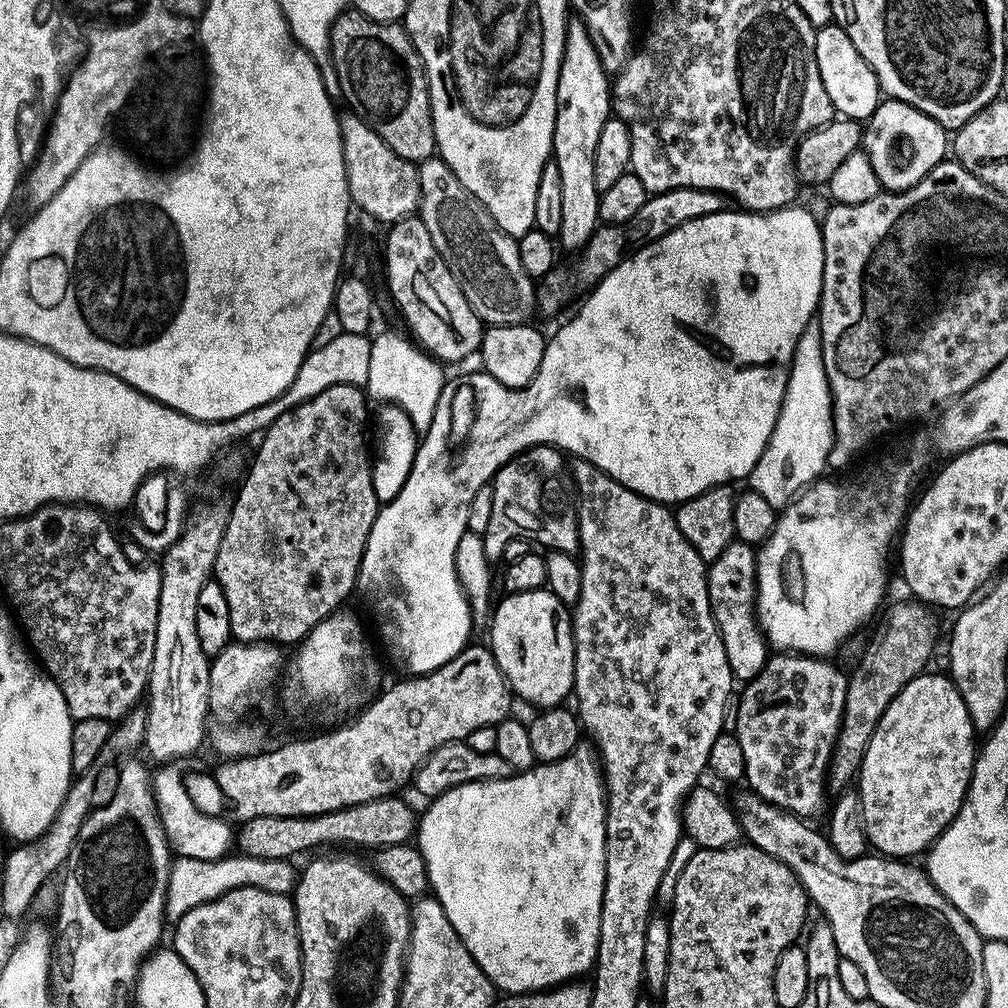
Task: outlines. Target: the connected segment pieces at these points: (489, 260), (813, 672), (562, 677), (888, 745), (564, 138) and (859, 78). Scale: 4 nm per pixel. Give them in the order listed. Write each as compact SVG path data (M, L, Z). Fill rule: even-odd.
M439 158L419 161L418 182L420 183L420 220L430 230L434 250L446 262L450 274L462 286L462 294L470 306L479 314L485 325L522 324L531 321L532 311L537 311L537 285L522 270L522 258L518 258L518 246L496 225L494 218L458 182L454 170Z
M775 653L764 663L764 669L762 669L753 680L749 680L743 685L744 693L738 696L738 703L736 705L736 726L734 734L738 738L739 744L742 746L742 755L746 757L744 780L746 784L748 784L747 787L755 792L756 795L761 796L766 802L770 802L779 808L785 808L787 812L792 812L794 815L801 818L816 816L820 811L822 811L821 813L825 811L824 792L826 793L828 765L832 762L832 747L836 744L836 739L840 733L840 723L842 722L844 703L846 702L848 676L845 675L845 673L840 673L834 665L828 663L832 662L824 658L803 656L800 653Z
M547 587L529 592L513 592L503 597L500 605L495 605L491 613L492 656L498 662L508 687L517 697L520 696L528 704L537 704L537 709L554 708L565 703L564 700L573 695L574 662L576 661L576 643L572 637L572 617L569 609Z
M921 674L916 676L905 686L902 691L894 698L894 702L890 702L890 706L886 706L886 710L882 714L882 718L878 722L878 726L874 730L874 734L870 738L870 742L866 746L866 754L860 763L858 773L858 795L860 797L860 809L862 810L862 818L864 819L864 832L868 835L868 843L877 853L883 854L889 858L916 858L925 850L931 848L932 843L936 841L947 829L954 817L958 814L958 810L962 806L964 796L968 792L968 784L972 781L972 768L976 765L976 757L978 755L978 733L972 726L972 719L966 710L966 702L962 702L962 694L958 694L955 684L947 675L944 676L928 676L929 674Z
M580 18L569 19L562 66L558 74L552 139L552 156L558 162L558 178L562 178L562 226L558 237L561 249L583 249L601 223L601 192L594 186L594 149L598 146L602 126L606 126L611 112L609 73L604 70L587 25Z
M833 22L817 31L816 61L818 74L822 74L822 86L826 86L826 94L830 94L833 109L841 117L867 122L882 99L880 83L862 54L854 50L854 42L850 42L848 32L843 26Z

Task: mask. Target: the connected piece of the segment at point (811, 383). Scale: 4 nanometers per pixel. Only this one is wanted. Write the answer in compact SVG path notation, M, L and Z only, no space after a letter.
M810 326L804 331L802 338L798 338L784 401L774 422L770 442L766 450L762 450L754 470L746 478L747 483L752 483L749 484L751 491L762 494L762 498L766 498L766 502L770 502L774 509L787 508L793 498L825 475L824 468L829 467L828 452L835 439L832 391L824 373L820 330L819 327Z

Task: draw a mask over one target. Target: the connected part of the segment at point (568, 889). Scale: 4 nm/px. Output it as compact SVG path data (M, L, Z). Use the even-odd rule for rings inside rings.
M581 742L570 755L552 764L537 763L524 771L517 771L501 780L479 780L454 786L442 795L435 797L432 804L418 820L418 831L414 837L428 871L428 887L431 895L446 910L450 926L458 930L458 938L470 950L474 962L490 978L492 987L504 994L522 992L542 992L584 978L593 971L598 950L600 933L600 915L602 914L602 894L604 893L604 875L606 874L606 806L608 801L604 790L604 777L598 759L598 753L591 743Z

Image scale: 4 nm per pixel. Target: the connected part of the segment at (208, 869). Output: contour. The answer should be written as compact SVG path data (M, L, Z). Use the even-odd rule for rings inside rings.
M229 854L219 860L199 860L176 856L172 861L164 919L175 922L182 918L194 906L202 906L222 894L242 886L254 886L271 892L291 893L296 887L298 868L292 860L275 860L274 858L254 858L243 854Z

